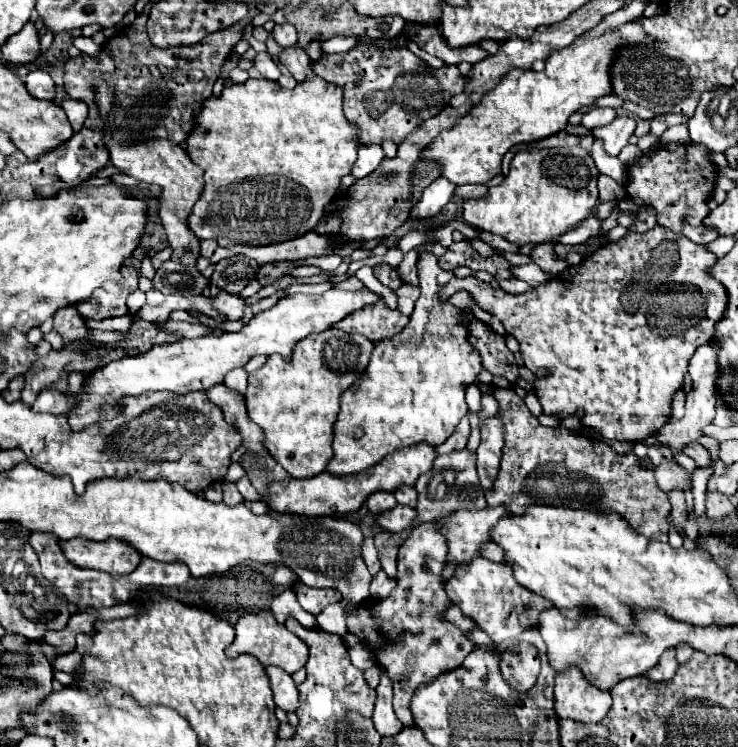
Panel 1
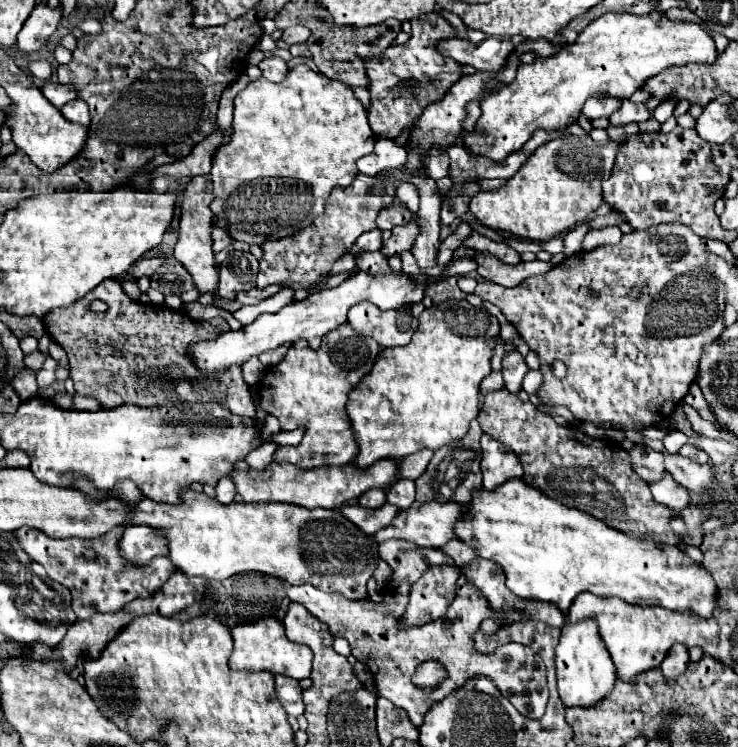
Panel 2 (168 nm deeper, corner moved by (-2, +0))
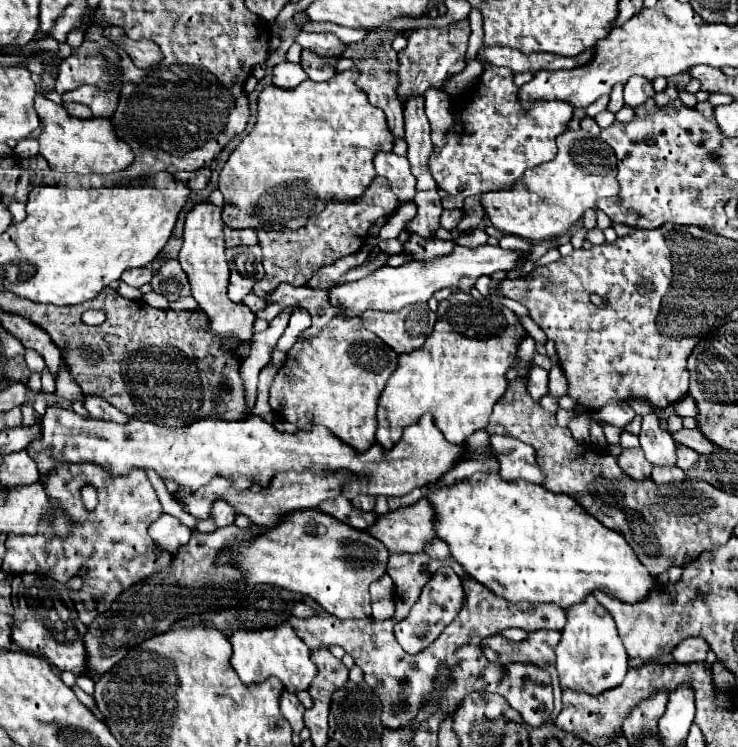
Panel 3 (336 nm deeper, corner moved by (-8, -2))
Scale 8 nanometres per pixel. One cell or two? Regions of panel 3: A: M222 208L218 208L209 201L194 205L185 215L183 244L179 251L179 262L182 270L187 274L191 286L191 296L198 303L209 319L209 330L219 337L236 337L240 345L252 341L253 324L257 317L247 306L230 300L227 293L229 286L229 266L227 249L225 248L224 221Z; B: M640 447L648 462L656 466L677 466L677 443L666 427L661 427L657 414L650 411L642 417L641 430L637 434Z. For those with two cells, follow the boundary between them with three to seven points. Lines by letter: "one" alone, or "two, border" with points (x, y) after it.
A: one
B: one

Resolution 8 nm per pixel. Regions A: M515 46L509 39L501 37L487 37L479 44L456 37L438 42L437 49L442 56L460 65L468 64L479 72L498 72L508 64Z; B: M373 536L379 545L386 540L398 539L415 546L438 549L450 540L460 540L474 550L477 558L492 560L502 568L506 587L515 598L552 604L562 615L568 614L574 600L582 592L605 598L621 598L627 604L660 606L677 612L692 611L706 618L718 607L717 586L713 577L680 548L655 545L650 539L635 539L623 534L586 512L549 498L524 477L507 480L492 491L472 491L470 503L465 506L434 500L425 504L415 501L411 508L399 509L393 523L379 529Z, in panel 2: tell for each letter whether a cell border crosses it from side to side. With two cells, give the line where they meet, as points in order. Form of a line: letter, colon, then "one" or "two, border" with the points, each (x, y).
A: one
B: two, border (464, 506), (464, 511), (453, 524), (453, 534), (456, 538)

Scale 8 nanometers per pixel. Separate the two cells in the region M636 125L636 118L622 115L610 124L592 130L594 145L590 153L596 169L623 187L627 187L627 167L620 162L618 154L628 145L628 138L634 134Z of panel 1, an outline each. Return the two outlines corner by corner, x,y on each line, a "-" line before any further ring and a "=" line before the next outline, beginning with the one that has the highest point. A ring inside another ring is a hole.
622,115
616,117
615,120
604,127
594,128
592,136
601,141
608,156
618,157
620,151
628,145
628,138
634,134
636,125
636,118
=
594,139
590,152
599,173
613,178
620,186
627,187
627,167
620,162
618,157
608,156
599,139

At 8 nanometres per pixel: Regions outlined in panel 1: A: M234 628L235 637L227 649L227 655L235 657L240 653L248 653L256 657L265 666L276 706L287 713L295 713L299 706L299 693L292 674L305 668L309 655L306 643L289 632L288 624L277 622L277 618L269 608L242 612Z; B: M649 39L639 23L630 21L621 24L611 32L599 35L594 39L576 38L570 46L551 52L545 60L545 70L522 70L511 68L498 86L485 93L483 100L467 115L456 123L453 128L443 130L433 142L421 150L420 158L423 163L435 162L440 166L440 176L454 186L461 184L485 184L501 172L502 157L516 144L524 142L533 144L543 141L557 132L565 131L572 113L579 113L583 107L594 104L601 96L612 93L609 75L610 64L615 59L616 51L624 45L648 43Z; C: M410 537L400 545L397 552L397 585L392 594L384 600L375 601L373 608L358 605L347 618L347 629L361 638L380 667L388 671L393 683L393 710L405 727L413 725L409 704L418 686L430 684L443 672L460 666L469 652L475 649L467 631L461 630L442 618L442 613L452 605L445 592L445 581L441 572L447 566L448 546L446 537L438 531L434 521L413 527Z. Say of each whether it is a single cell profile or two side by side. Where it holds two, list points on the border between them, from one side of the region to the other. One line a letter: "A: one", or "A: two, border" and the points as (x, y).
A: two, border (265, 667), (276, 666), (284, 669), (291, 675)
B: one
C: one

